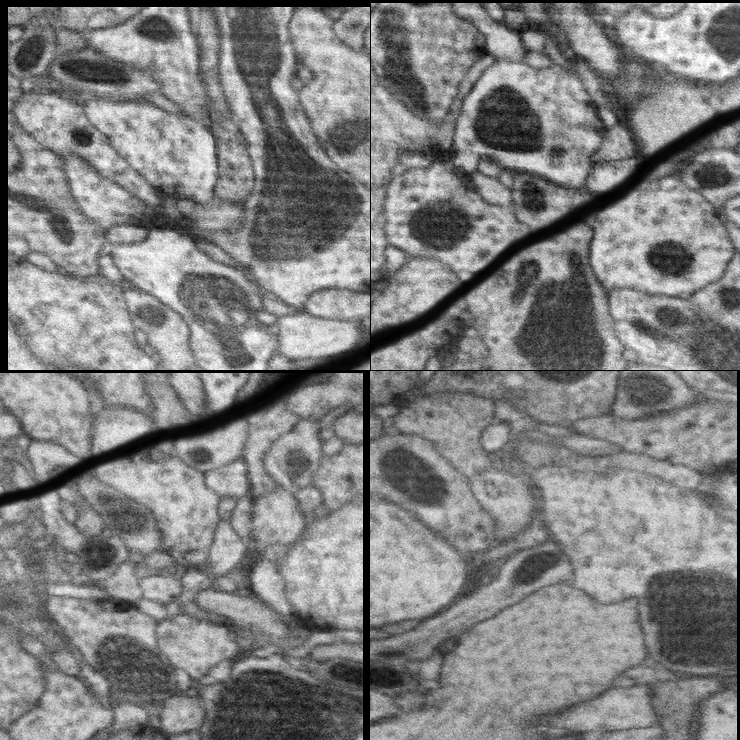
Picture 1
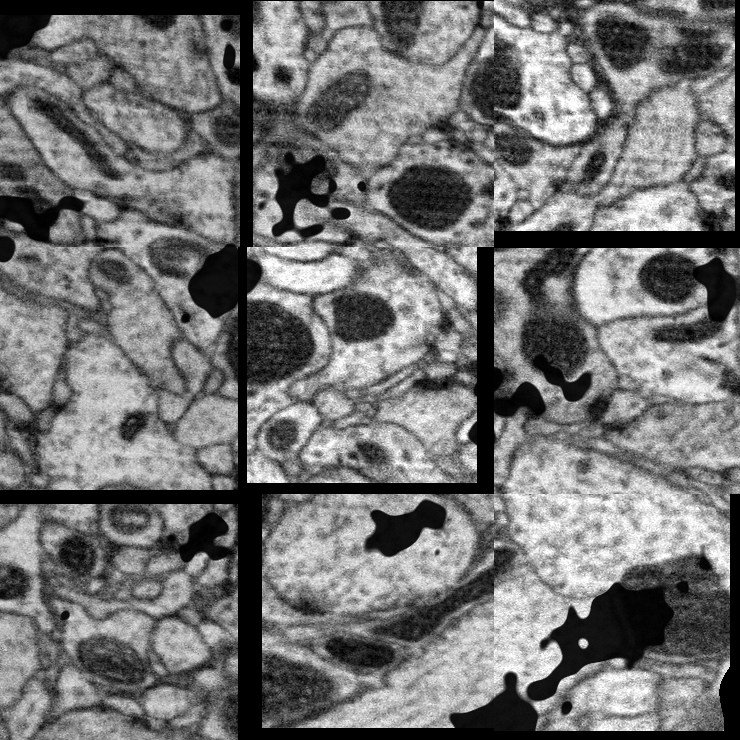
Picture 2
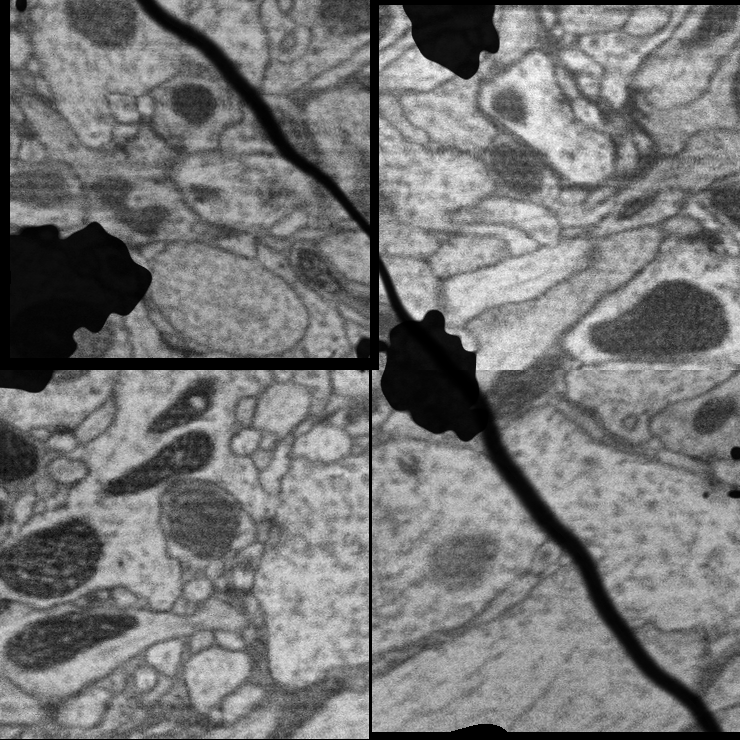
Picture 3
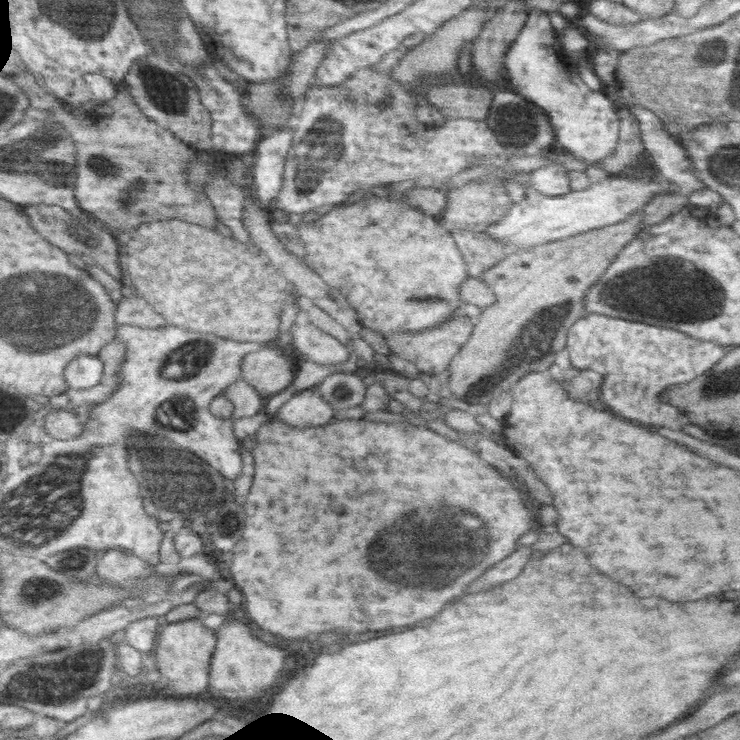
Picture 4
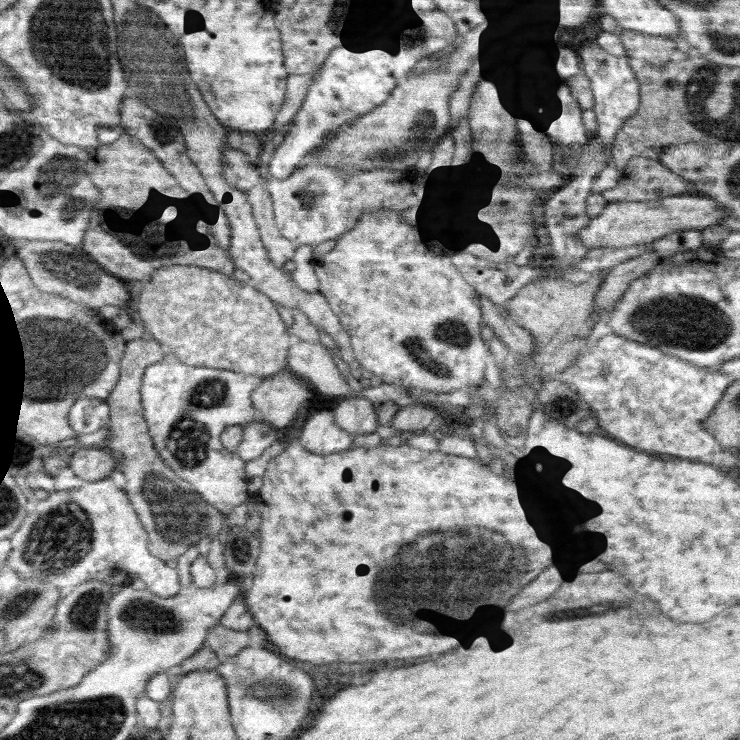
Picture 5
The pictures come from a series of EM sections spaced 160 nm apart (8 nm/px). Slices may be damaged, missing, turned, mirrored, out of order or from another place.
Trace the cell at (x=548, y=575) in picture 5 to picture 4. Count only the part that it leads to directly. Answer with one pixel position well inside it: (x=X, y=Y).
(x=507, y=570)

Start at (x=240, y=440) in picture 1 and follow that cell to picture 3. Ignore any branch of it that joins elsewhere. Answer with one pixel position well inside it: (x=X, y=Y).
(x=283, y=407)

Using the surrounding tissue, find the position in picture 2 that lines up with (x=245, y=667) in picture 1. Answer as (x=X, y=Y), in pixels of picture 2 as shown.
(x=219, y=662)

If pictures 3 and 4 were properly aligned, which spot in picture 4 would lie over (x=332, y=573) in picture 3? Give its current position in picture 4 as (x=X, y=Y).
(x=310, y=545)

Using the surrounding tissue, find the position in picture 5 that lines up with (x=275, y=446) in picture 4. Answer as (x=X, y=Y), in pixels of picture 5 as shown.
(x=286, y=484)

